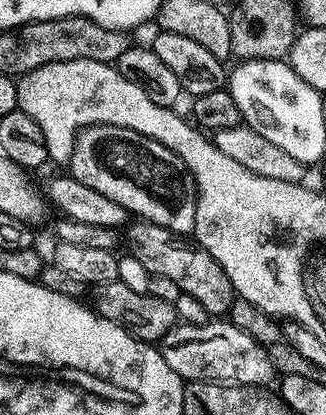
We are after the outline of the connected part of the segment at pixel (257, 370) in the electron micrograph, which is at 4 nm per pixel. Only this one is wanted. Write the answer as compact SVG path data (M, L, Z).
M209 320L205 326L177 324L160 338L158 349L162 360L166 360L166 364L188 382L223 382L264 388L274 375L268 351L228 320Z

